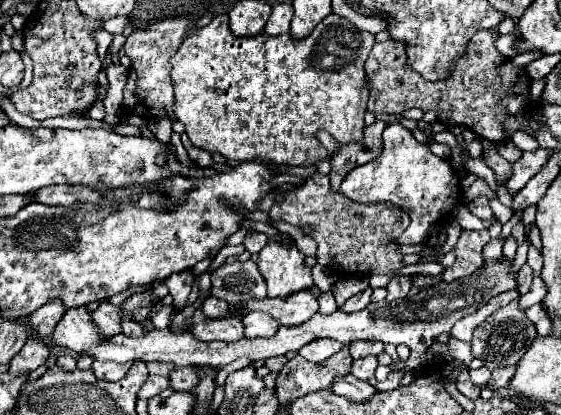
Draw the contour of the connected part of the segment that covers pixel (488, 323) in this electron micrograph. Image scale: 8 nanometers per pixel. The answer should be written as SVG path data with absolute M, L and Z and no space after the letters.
M512 301L506 307L500 307L500 311L494 311L484 321L484 325L480 325L474 331L472 355L476 359L480 359L490 371L500 369L500 367L512 367L512 365L516 365L520 361L520 355L532 345L534 339L536 339L536 329L526 319L524 311L518 309L518 301Z

